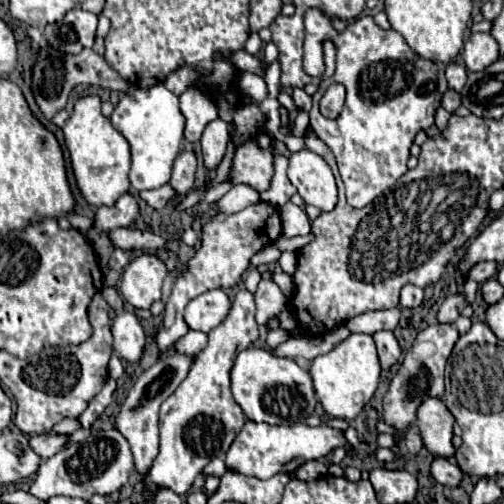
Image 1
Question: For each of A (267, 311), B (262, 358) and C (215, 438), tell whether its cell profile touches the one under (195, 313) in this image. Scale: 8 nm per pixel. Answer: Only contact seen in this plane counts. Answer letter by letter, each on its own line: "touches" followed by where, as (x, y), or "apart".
A: apart
B: apart
C: touches (224, 319)

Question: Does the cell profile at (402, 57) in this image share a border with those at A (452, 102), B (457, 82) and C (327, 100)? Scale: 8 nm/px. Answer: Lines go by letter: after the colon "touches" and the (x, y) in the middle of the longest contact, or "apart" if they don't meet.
A: touches (443, 96)
B: touches (445, 76)
C: touches (341, 106)

